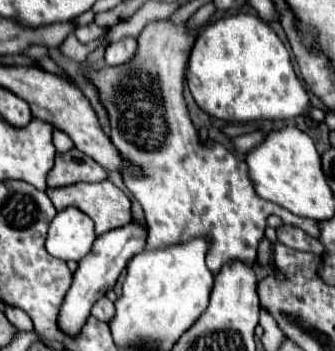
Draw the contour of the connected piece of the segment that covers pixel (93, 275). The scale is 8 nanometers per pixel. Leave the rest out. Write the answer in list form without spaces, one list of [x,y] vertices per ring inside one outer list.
[[[131,221],[117,229],[111,229],[109,233],[95,239],[91,253],[85,259],[81,259],[81,263],[73,275],[73,285],[67,291],[61,313],[59,313],[59,325],[65,333],[75,335],[75,331],[79,331],[85,325],[87,317],[91,315],[93,303],[99,297],[103,297],[105,291],[113,289],[113,285],[117,283],[117,277],[127,267],[129,259],[135,253],[141,253],[145,249],[145,239],[147,239],[147,227],[141,227],[137,221]]]

